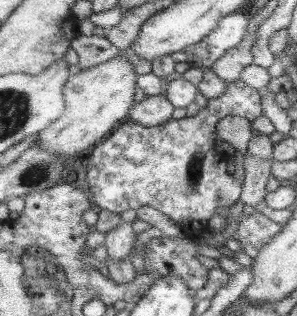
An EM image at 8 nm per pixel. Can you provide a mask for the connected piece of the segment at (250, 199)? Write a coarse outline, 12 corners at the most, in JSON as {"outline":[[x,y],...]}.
{"outline":[[253,155],[244,162],[247,205],[266,202],[274,161]]}

